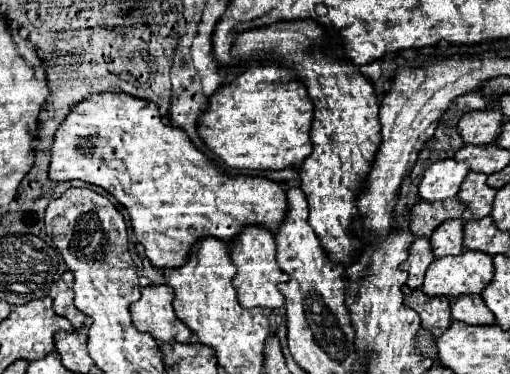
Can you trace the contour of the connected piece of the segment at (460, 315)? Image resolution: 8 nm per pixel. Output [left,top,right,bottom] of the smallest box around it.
[450,296,494,324]

